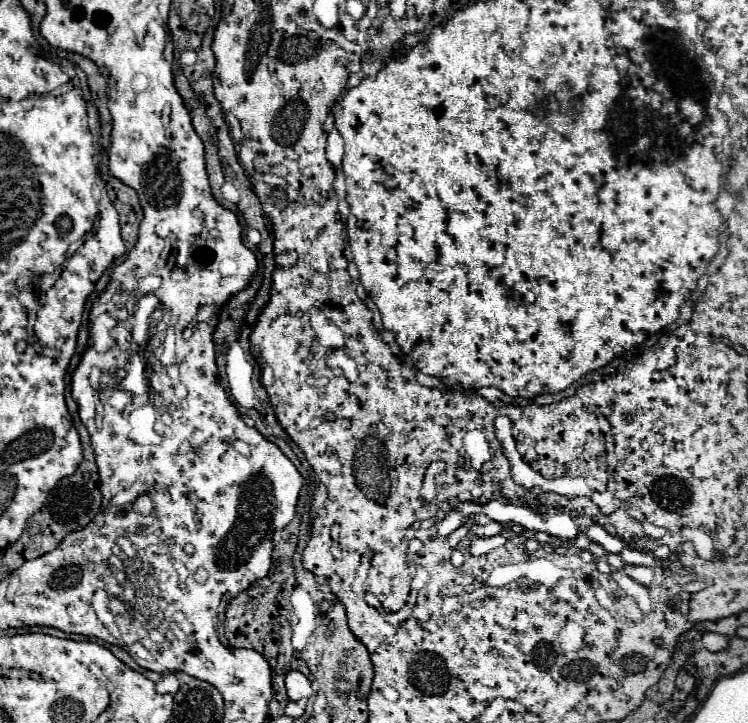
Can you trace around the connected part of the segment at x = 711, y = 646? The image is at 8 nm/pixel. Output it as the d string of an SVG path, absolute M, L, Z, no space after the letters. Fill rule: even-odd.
M706 632L702 636L702 642L706 646L706 650L710 652L722 652L728 648L728 638L722 636L722 634L712 634L712 632Z

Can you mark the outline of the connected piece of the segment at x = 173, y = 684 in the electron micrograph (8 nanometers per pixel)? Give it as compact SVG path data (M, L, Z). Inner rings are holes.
M164 674L164 678L156 684L158 694L176 694L180 690L180 682L174 674Z

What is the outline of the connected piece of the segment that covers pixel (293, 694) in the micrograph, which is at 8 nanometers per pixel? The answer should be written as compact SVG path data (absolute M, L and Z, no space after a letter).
M290 670L290 672L286 674L286 690L288 690L288 698L290 698L292 702L306 700L306 698L310 698L310 696L314 694L310 680L308 680L304 674L294 672L294 670Z

